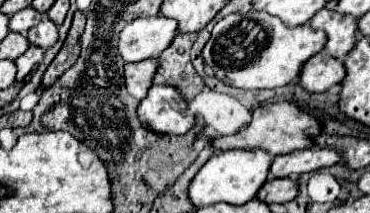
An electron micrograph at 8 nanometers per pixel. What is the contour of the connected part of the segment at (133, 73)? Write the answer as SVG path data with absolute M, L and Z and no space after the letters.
M148 58L136 64L126 64L124 78L126 78L126 90L130 96L142 100L148 94L148 88L152 86L152 78L160 66L158 58Z

